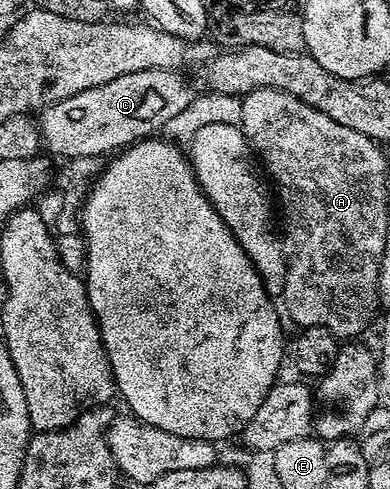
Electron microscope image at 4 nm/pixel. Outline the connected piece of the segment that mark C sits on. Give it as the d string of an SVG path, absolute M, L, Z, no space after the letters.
M180 69L130 71L130 75L118 75L118 79L110 79L110 83L90 87L78 95L70 95L70 99L55 101L38 117L43 146L49 149L49 154L57 153L63 159L98 157L100 154L112 155L123 151L129 145L159 134L164 125L174 119L174 115L181 114L194 100L192 85L182 74Z

